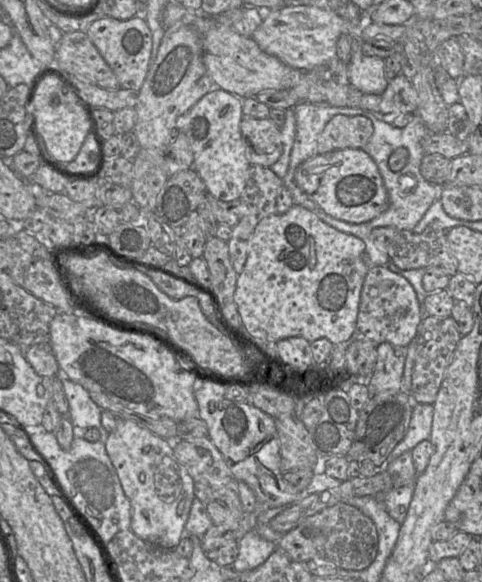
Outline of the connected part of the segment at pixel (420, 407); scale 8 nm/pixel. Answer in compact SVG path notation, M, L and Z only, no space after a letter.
M416 403L407 432L388 456L387 462L393 461L407 451L411 451L417 444L429 440L433 421L433 405Z

